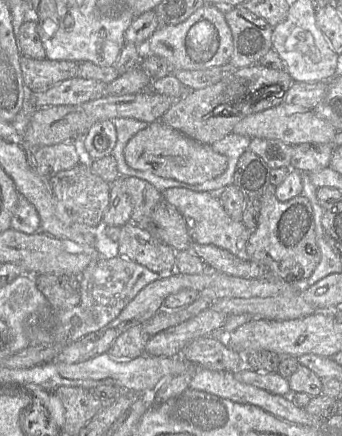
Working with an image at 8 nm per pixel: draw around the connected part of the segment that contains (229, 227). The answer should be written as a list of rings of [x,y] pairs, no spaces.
[[[175,187],[162,191],[162,199],[180,212],[192,241],[199,244],[216,245],[242,261],[249,261],[246,247],[251,232],[242,221],[233,220],[225,212],[216,194]]]

